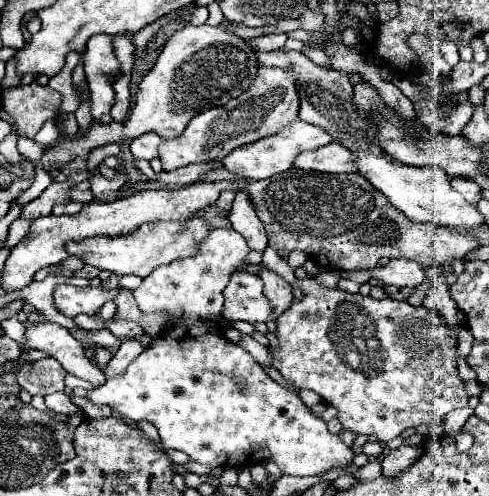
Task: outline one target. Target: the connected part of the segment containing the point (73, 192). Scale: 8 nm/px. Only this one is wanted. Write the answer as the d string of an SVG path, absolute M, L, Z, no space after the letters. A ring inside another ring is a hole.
M89 181L79 182L75 188L69 188L69 196L71 196L71 200L81 200L83 204L91 202L93 200L93 194L91 194Z

